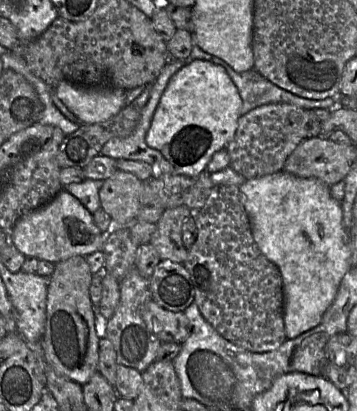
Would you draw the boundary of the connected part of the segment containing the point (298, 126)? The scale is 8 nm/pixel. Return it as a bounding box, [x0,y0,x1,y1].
[226,103,321,179]

